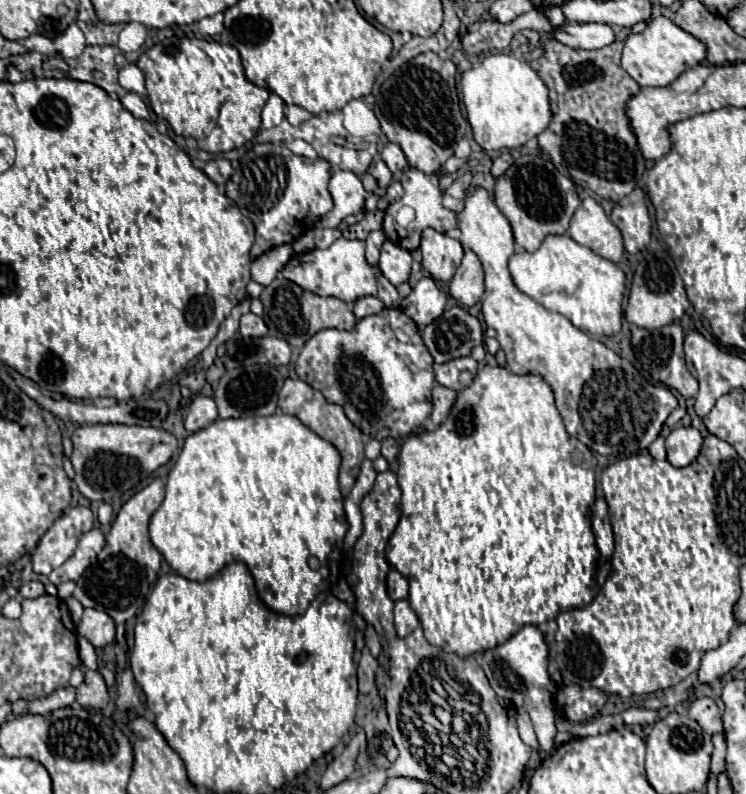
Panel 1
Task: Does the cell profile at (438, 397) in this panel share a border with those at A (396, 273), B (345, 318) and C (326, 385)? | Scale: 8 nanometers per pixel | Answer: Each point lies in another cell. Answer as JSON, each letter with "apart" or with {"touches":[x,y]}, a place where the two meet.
{"A":"apart","B":"apart","C":{"touches":[431,400]}}

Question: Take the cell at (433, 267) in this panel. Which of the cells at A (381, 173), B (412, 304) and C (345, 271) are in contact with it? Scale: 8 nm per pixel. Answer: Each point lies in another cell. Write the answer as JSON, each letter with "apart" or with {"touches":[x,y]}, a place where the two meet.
{"A":"apart","B":{"touches":[433,279]},"C":"apart"}

